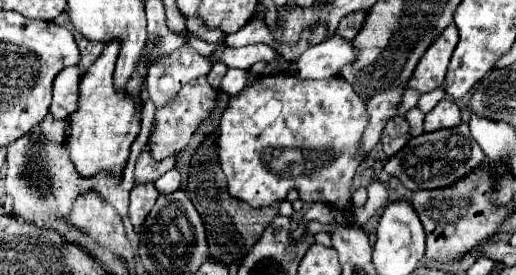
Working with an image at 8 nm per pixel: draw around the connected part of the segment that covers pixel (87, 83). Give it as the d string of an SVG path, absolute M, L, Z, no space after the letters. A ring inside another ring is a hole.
M115 43L103 49L103 53L97 57L97 61L89 67L89 71L81 79L77 111L71 113L71 117L67 117L69 133L67 133L65 145L81 177L93 177L101 171L107 171L113 175L123 173L127 165L127 157L129 157L127 149L131 147L133 139L139 133L139 119L141 119L139 89L143 85L143 77L147 75L145 53L143 53L143 59L135 77L131 77L131 83L127 85L127 93L115 93L113 69L115 69L117 53L119 53L119 45ZM129 91L135 91L135 93L129 93Z

